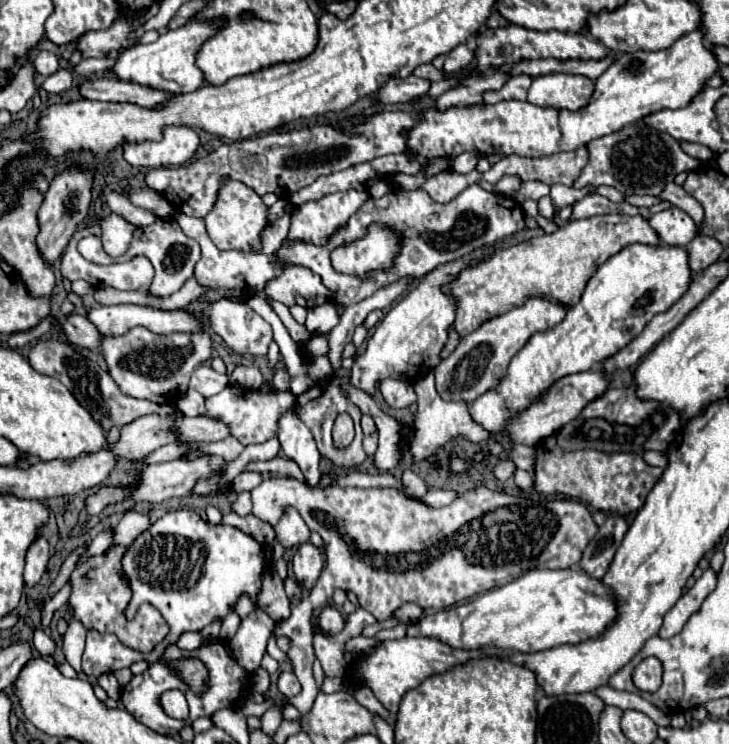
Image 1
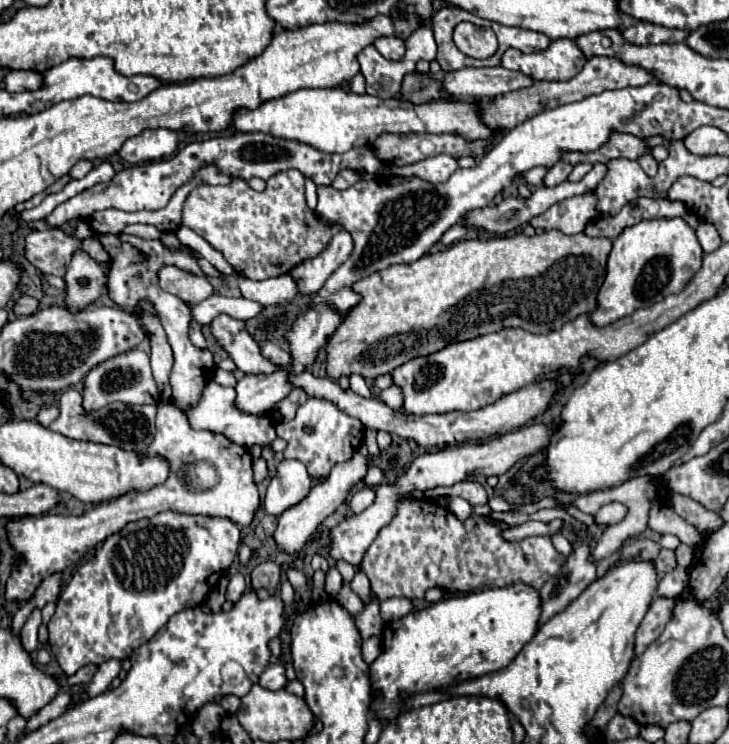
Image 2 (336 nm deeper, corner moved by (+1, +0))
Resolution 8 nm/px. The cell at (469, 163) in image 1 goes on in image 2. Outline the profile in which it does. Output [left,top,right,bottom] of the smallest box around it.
[390,154,458,184]

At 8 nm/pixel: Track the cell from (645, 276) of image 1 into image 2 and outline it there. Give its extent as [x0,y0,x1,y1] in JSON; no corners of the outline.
[590,218,702,326]

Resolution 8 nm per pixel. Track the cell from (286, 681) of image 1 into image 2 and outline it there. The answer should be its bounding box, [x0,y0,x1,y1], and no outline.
[258,662,288,690]

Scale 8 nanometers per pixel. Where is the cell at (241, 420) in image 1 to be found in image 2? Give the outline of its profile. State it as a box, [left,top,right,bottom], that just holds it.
[184,380,276,448]

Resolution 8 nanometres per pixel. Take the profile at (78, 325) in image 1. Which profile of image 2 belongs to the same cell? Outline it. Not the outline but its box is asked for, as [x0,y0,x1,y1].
[14,296,40,316]

